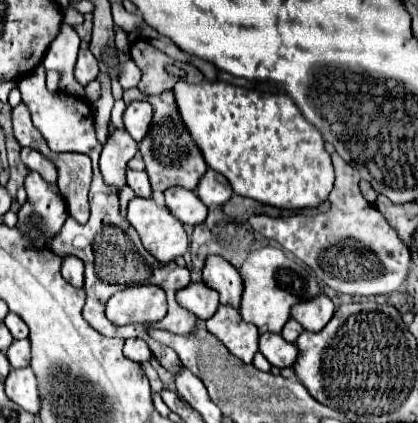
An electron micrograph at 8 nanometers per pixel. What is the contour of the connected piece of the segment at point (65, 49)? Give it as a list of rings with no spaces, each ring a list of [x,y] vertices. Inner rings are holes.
[[[63,24],[61,34],[55,38],[55,42],[49,46],[43,58],[43,66],[45,70],[57,70],[61,74],[61,80],[59,80],[61,92],[77,94],[77,98],[87,98],[85,88],[73,76],[77,52],[79,52],[79,36],[71,26]]]

